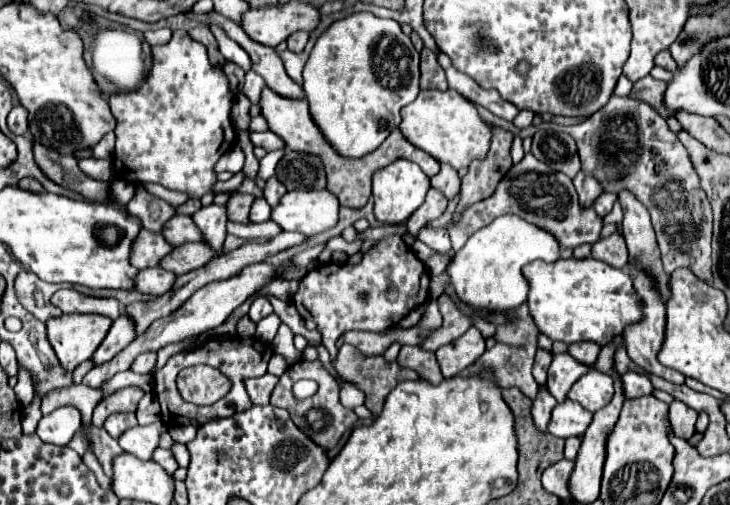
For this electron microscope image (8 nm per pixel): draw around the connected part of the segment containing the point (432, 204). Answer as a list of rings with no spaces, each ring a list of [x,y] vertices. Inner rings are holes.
[[[430,188],[428,190],[428,196],[424,200],[424,204],[410,216],[410,220],[406,220],[406,228],[410,234],[418,234],[418,230],[430,222],[430,220],[436,220],[442,216],[442,212],[446,210],[448,202],[446,202],[446,196],[442,196],[442,192],[438,192],[436,188]]]

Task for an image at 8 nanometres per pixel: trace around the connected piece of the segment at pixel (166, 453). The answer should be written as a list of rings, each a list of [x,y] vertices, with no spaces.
[[[156,448],[156,452],[154,452],[152,460],[154,460],[154,462],[158,462],[158,464],[160,464],[166,472],[170,472],[170,474],[178,468],[178,462],[176,462],[174,454],[172,454],[170,450],[166,450],[166,448]]]

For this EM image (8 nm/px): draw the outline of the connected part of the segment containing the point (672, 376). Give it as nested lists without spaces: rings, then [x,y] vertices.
[[[628,262],[626,268],[628,268],[630,278],[634,280],[634,290],[638,292],[638,300],[642,300],[642,316],[644,316],[642,320],[638,320],[638,324],[630,324],[630,328],[626,328],[626,332],[622,334],[624,336],[624,346],[626,346],[626,352],[628,352],[630,360],[634,364],[638,364],[642,370],[650,372],[650,374],[662,376],[664,380],[670,380],[674,384],[684,384],[684,376],[680,372],[674,372],[672,368],[666,368],[656,360],[656,354],[658,354],[660,344],[664,340],[664,324],[666,324],[664,300],[660,298],[658,288],[652,288],[652,280],[650,280],[650,276],[646,276],[646,272],[638,272],[638,268],[630,268],[630,262]]]

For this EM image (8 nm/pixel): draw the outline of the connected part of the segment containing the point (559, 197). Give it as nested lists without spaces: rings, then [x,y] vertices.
[[[530,152],[518,164],[514,164],[510,172],[498,182],[494,196],[488,196],[486,200],[472,204],[470,208],[466,208],[466,212],[460,214],[456,222],[448,224],[452,248],[460,250],[466,244],[470,234],[474,234],[476,230],[484,228],[494,218],[504,216],[504,214],[516,214],[522,220],[550,232],[558,240],[560,248],[574,248],[584,242],[594,244],[602,230],[602,218],[592,208],[580,208],[578,194],[574,190],[572,180],[566,174],[552,170],[546,162],[540,162]]]

